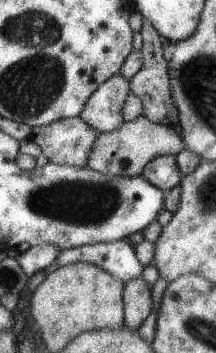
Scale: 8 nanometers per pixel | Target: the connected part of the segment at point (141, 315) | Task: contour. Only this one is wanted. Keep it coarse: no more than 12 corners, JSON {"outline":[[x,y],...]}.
{"outline":[[141,278],[124,284],[124,328],[137,330],[152,309]]}

